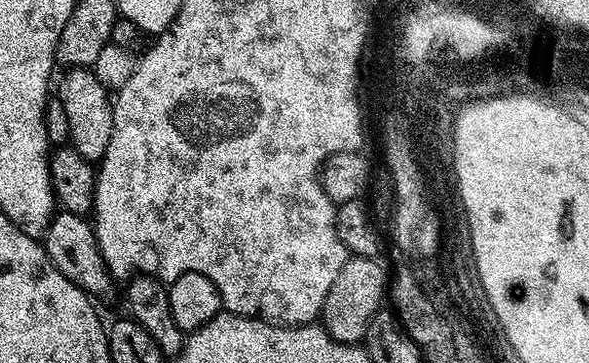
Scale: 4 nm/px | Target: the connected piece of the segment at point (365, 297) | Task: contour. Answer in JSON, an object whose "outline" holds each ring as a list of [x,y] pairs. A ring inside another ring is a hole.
{"outline":[[[349,256],[346,263],[342,263],[342,271],[334,279],[334,284],[326,295],[326,303],[322,310],[322,324],[328,334],[347,345],[363,342],[366,327],[376,313],[381,312],[386,301],[386,290],[390,285],[389,274],[384,274],[381,262],[375,257]]]}

